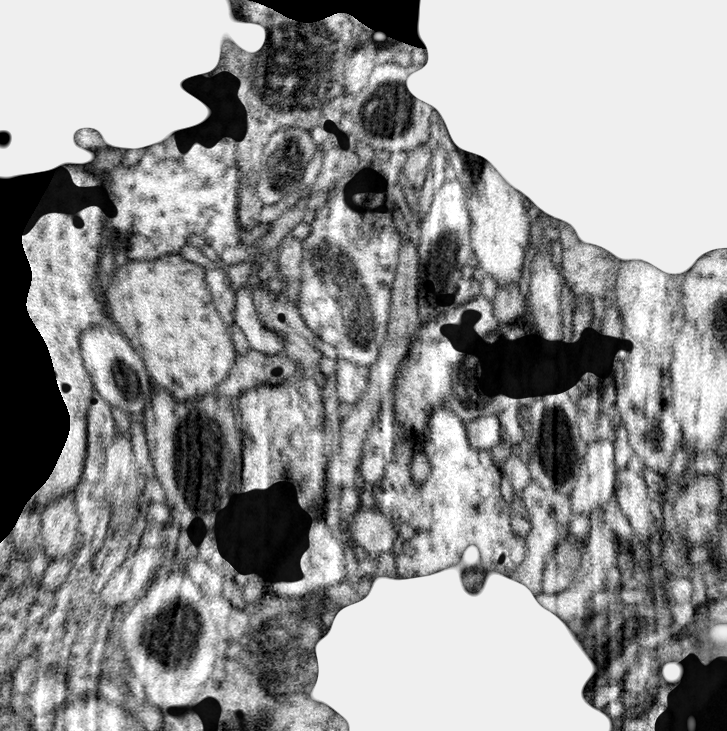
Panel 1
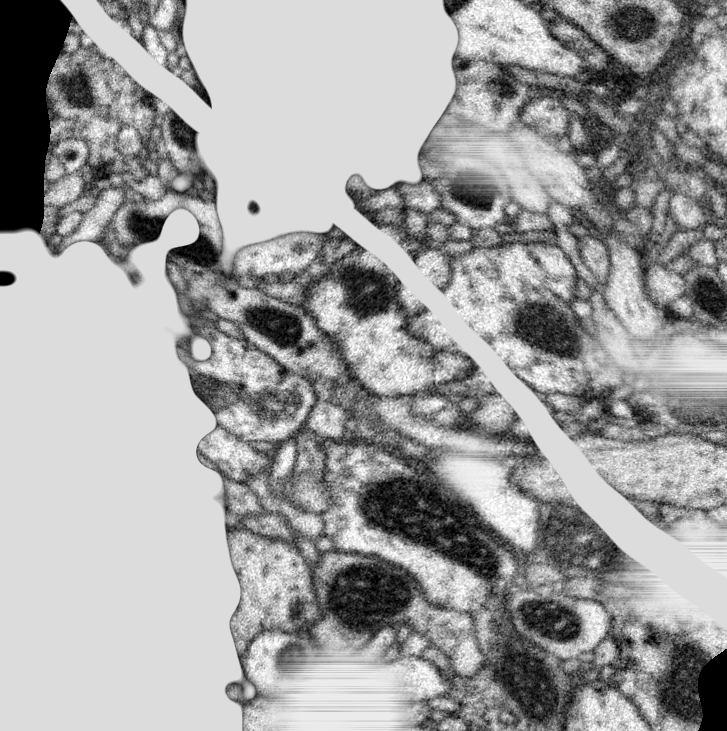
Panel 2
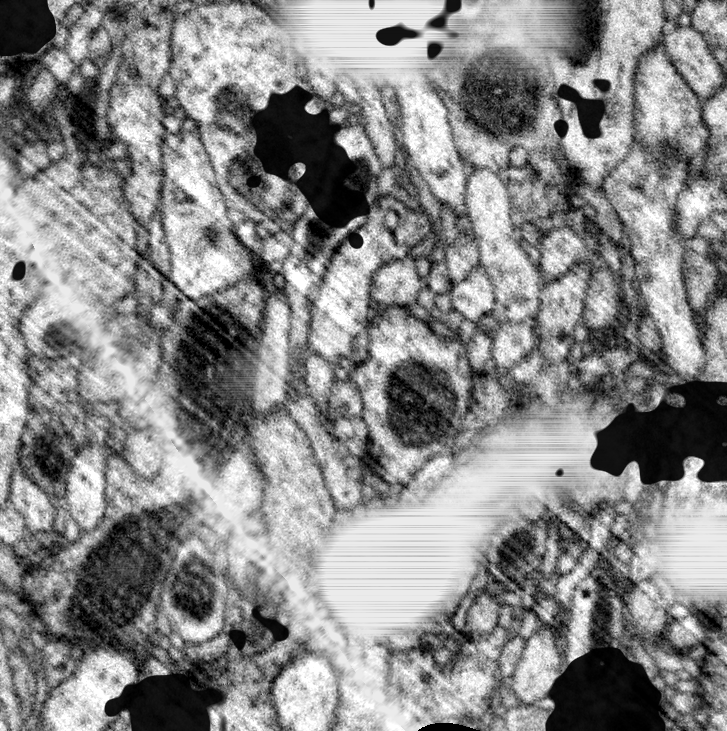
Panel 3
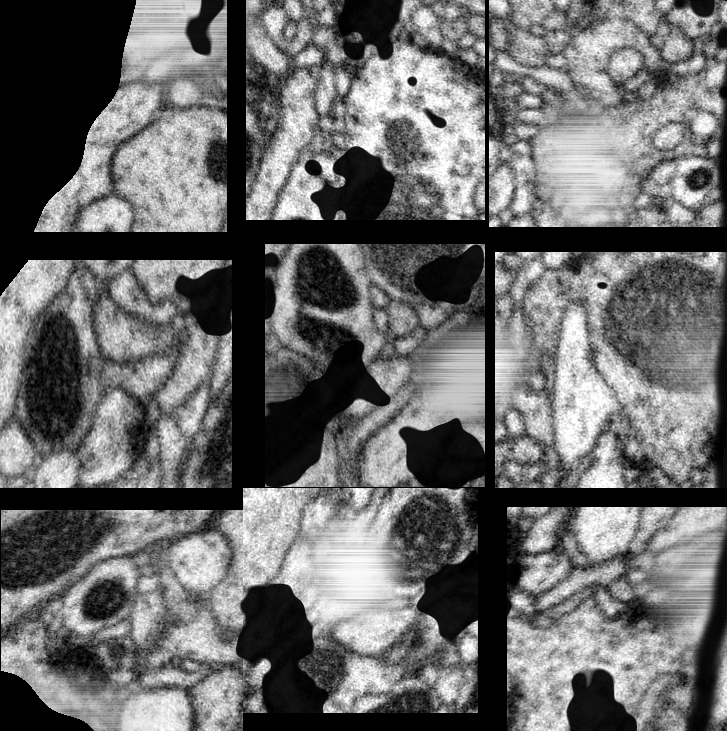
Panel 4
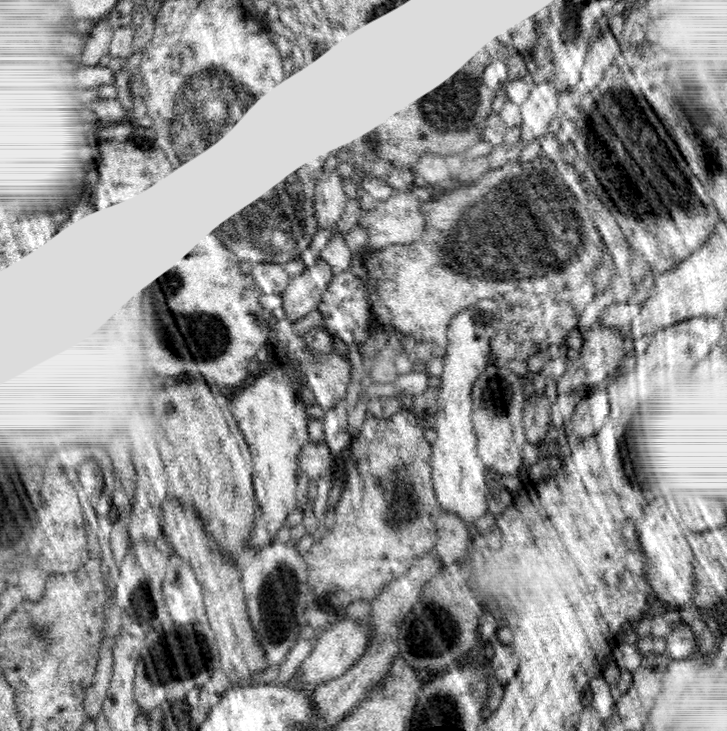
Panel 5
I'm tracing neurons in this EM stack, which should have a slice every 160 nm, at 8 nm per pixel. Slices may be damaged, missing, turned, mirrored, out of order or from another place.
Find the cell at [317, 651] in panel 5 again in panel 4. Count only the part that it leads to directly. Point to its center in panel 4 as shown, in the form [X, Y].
[372, 632]

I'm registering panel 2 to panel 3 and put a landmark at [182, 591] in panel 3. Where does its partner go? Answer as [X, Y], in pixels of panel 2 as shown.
[565, 633]

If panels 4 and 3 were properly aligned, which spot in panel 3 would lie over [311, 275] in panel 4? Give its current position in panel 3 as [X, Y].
[185, 235]

